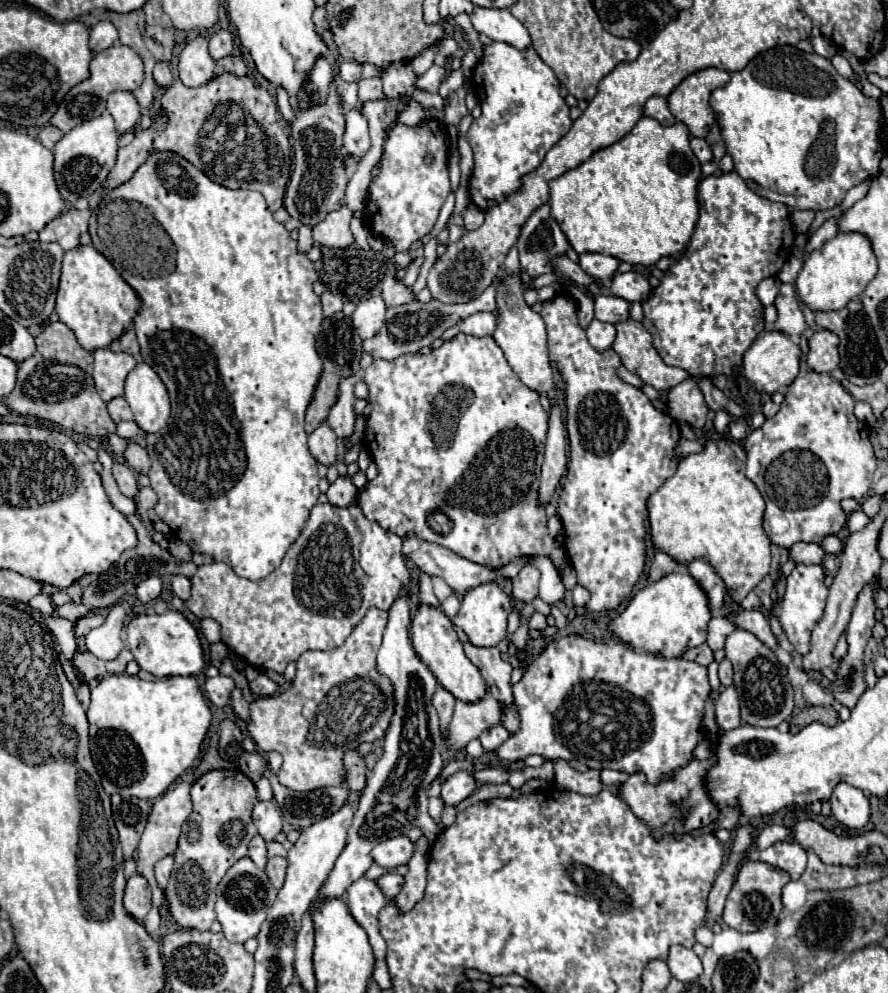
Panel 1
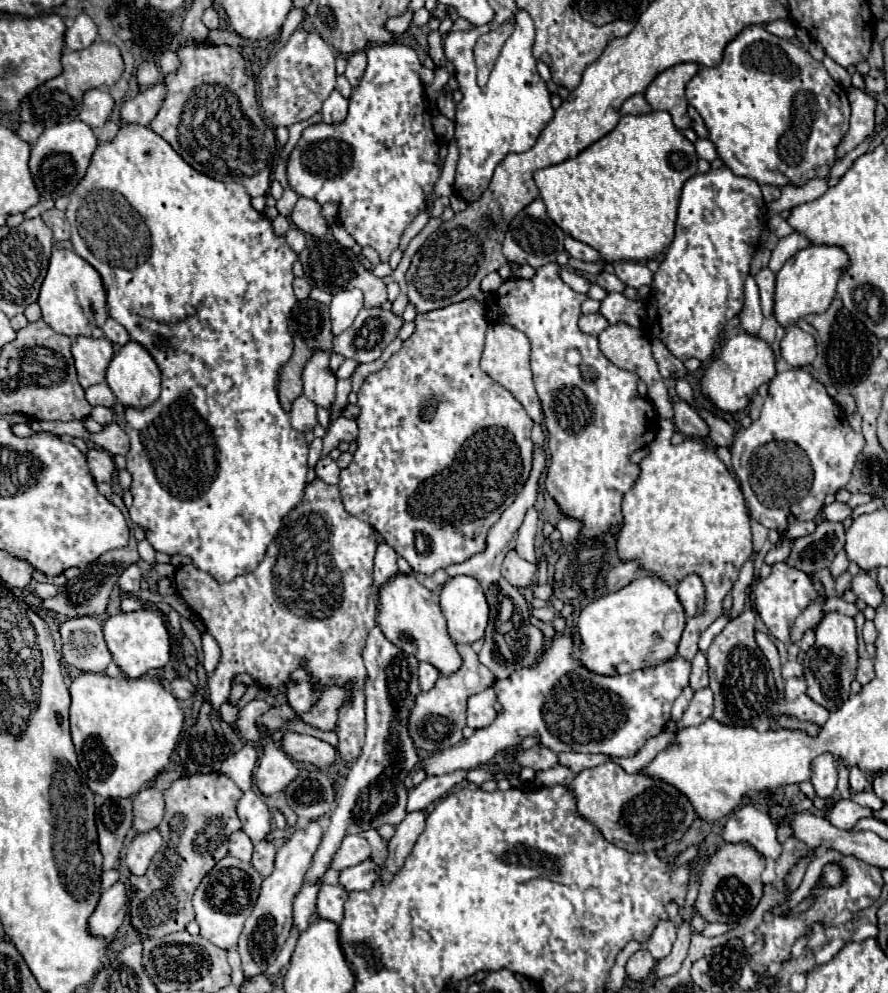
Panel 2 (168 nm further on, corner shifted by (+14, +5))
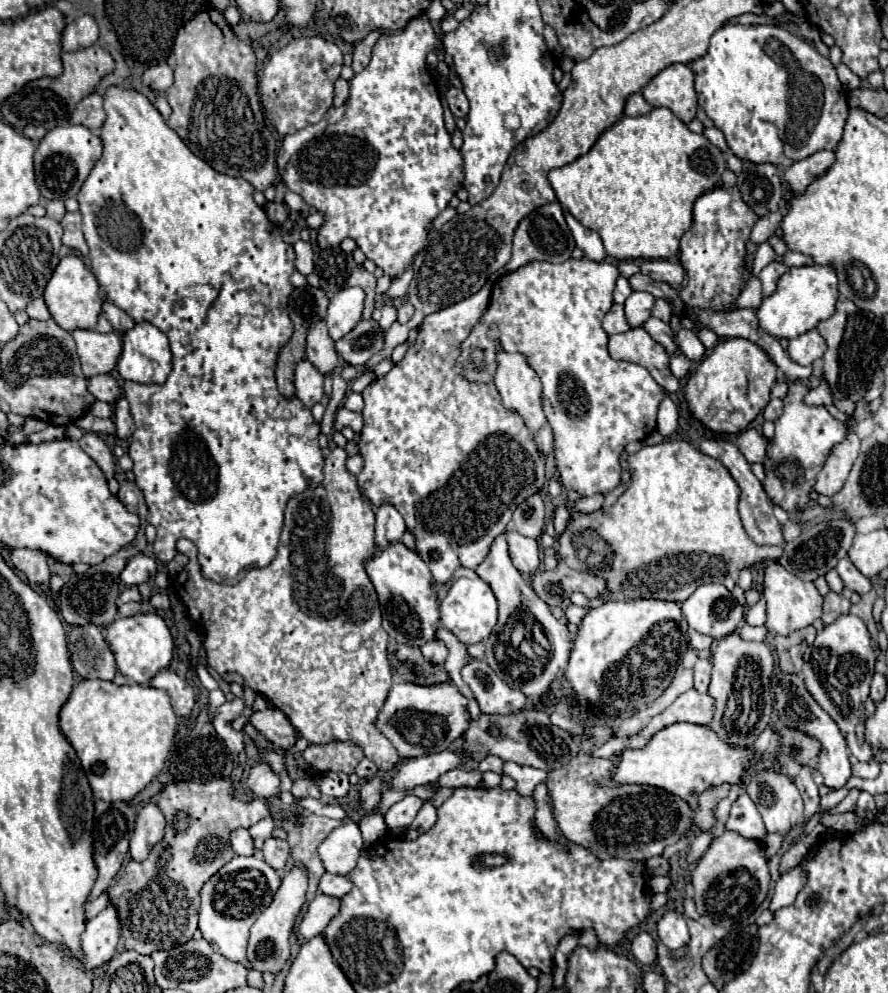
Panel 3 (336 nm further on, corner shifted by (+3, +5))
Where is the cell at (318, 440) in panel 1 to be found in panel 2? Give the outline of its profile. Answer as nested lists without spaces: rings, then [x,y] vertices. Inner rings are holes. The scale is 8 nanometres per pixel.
[[[299,395],[293,401],[293,407],[291,407],[289,415],[291,415],[293,429],[297,429],[301,433],[305,433],[307,429],[313,429],[315,423],[317,423],[317,407],[305,395]]]

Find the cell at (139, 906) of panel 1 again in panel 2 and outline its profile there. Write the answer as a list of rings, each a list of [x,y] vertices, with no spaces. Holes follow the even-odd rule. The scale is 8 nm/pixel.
[[[117,881],[111,889],[101,893],[97,909],[89,917],[89,933],[101,939],[113,939],[127,915],[127,887]]]

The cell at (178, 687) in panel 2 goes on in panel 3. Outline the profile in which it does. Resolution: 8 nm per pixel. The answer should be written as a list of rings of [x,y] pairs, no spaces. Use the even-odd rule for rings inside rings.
[[[160,671],[150,681],[150,685],[170,693],[172,707],[174,707],[174,713],[178,717],[188,717],[192,713],[192,709],[194,709],[194,689],[190,687],[190,683],[186,679],[178,677],[172,671]]]

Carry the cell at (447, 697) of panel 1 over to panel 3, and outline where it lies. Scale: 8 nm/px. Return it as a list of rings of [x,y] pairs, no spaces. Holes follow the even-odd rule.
[[[428,643],[424,645],[422,649],[422,657],[430,663],[430,665],[436,665],[436,667],[442,667],[446,657],[448,657],[448,649],[442,645],[442,643]]]

